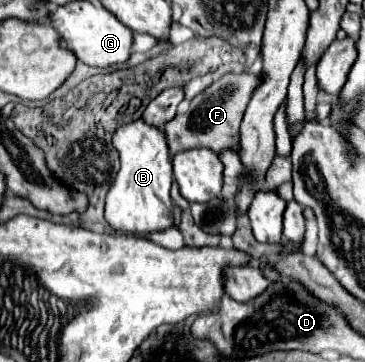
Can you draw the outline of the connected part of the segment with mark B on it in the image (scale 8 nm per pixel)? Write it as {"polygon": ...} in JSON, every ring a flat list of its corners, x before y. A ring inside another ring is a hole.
{"polygon":[[134,120,116,130,114,146,120,152,120,170,106,196,104,220,110,232,152,234,164,232,170,226,174,226,172,218,174,202,170,198,172,166,164,134,142,120]]}

